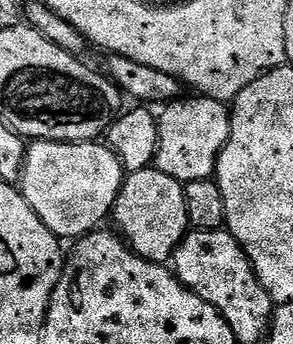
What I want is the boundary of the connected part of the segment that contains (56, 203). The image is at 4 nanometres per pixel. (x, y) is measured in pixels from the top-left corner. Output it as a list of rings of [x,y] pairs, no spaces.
[[[37,140],[28,144],[28,153],[24,163],[22,195],[27,204],[42,218],[44,225],[55,236],[61,238],[79,238],[95,232],[101,227],[104,219],[112,216],[112,207],[124,185],[125,170],[120,165],[112,149],[104,142],[87,144],[59,144],[56,140]]]

